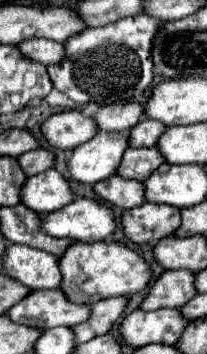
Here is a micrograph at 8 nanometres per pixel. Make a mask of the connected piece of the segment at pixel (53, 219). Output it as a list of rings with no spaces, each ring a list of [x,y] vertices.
[[[78,198],[66,208],[42,216],[42,230],[56,238],[98,242],[112,238],[118,222],[112,208],[94,198]]]

